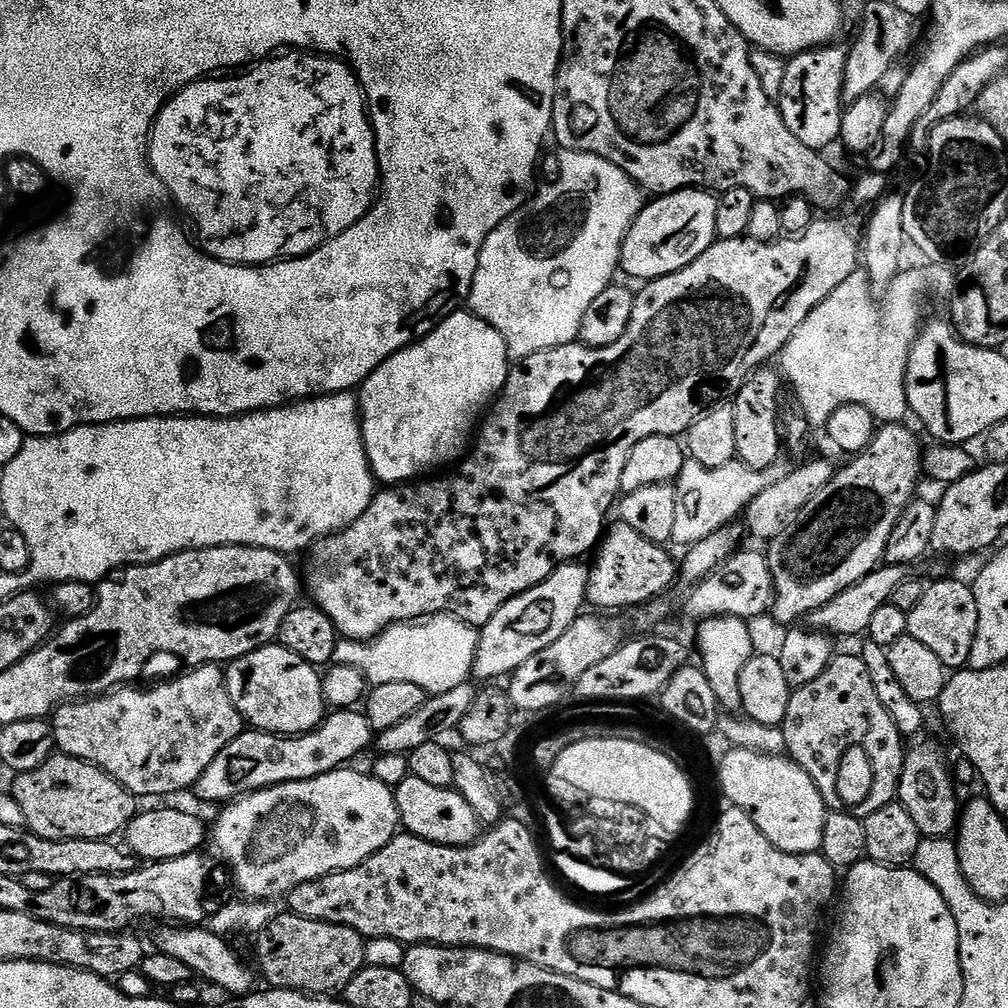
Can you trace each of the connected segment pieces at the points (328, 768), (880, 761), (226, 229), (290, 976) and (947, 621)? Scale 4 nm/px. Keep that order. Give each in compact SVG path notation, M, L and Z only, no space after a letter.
M360 710L333 711L320 727L313 732L305 732L303 736L274 736L270 732L245 730L218 754L218 758L214 758L214 762L210 762L210 766L206 766L194 786L194 792L202 799L219 805L275 784L318 778L345 767L359 752L370 748L373 740L368 717Z
M833 655L826 670L822 670L814 682L799 685L788 697L782 727L787 755L802 770L806 770L806 774L812 776L814 786L822 794L824 806L829 812L850 814L864 821L867 816L874 814L874 810L897 799L900 775L904 769L906 740L890 714L886 714L886 706L878 702L878 694L874 690L870 670L866 670L863 655Z
M292 50L287 54L276 54L271 58L265 58L259 61L255 66L249 67L243 74L232 74L229 76L232 76L229 80L220 80L224 78L195 80L192 84L188 84L185 88L181 88L180 91L165 104L164 109L158 114L158 118L152 124L152 138L148 141L148 161L152 164L152 169L156 171L156 177L163 182L169 197L173 196L178 203L189 204L189 206L192 207L192 216L196 219L197 230L200 231L200 240L198 239L198 244L207 255L214 257L216 260L221 260L223 264L242 264L245 266L268 266L273 262L279 261L281 258L299 258L301 256L307 256L309 252L313 252L315 248L321 248L321 246L333 240L338 234L350 230L350 226L357 224L364 215L372 211L374 207L374 197L377 195L378 185L381 183L380 163L376 157L376 136L372 133L372 125L368 119L368 109L364 98L364 90L360 87L360 81L356 79L356 73L353 72L343 60L323 54L313 54L308 50Z
M277 914L272 921L270 921L269 924L267 924L264 929L258 935L255 937L256 940L256 964L255 967L258 969L260 967L260 972L262 975L264 975L264 980L266 983L265 985L271 986L272 988L285 988L286 990L290 990L291 992L303 992L309 996L318 996L321 998L327 997L329 994L336 994L339 993L349 982L350 978L354 978L354 974L358 974L361 970L364 969L365 962L364 962L364 946L366 943L365 937L362 937L358 934L358 930L354 930L350 926L342 926L341 924L331 924L330 922L318 922L317 920L311 920L310 918L302 918L301 916L293 916L291 914Z
M940 580L937 584L929 583L922 594L922 602L918 602L918 606L914 606L914 610L908 613L908 635L918 638L918 642L934 650L934 654L942 658L944 667L949 670L960 670L967 665L977 630L978 602L972 593L972 584L968 582L963 584L960 580Z

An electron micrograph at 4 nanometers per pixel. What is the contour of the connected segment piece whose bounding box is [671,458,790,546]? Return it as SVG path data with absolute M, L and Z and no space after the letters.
M738 458L726 462L726 466L707 468L702 462L685 459L679 476L674 481L676 489L676 505L674 506L674 534L671 543L691 546L702 542L702 538L710 538L718 530L729 527L732 520L748 509L750 502L762 494L774 482L782 482L786 478L790 464L787 459L775 460L766 470L754 470L743 464Z

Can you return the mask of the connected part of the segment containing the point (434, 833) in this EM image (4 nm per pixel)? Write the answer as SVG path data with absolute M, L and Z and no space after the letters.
M409 774L394 789L394 795L400 823L405 833L422 838L426 842L455 848L464 848L474 843L481 835L480 819L474 814L474 810L470 810L470 804L462 798L462 794L453 787L430 786L430 782L422 782L422 778Z

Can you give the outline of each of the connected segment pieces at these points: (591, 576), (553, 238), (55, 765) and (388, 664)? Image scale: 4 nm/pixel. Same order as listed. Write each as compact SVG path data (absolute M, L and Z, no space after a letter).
M616 522L605 531L595 549L596 561L588 568L589 605L596 608L632 608L663 597L664 591L678 580L678 564L672 561L667 547L650 542L638 530Z
M569 148L563 149L559 153L559 158L562 163L561 178L551 189L553 192L544 192L541 196L539 194L533 195L515 214L510 218L506 218L506 222L502 222L486 238L478 258L478 270L474 274L472 292L466 301L467 307L474 315L482 318L490 326L494 326L494 330L498 330L498 334L502 334L502 338L508 347L508 355L516 362L526 359L530 354L538 354L542 350L550 350L563 344L571 344L579 337L582 318L586 315L586 306L590 306L590 302L594 302L594 298L598 298L598 294L602 294L602 290L606 290L613 283L612 275L618 272L620 268L620 247L622 242L626 238L630 226L636 221L638 214L644 209L646 203L646 196L640 185L631 180L622 169L614 166L606 158L602 158L598 154L575 152Z
M53 754L42 766L29 772L21 772L10 785L10 791L18 806L22 806L22 814L27 831L50 840L96 839L111 841L114 834L123 833L135 816L138 815L137 797L127 792L110 774L102 771L97 764L79 760L73 756Z
M437 614L426 616L403 624L393 624L381 632L380 635L367 642L359 640L341 639L336 645L335 663L354 666L364 675L369 685L375 686L386 682L414 682L426 694L435 694L454 690L457 681L447 676L447 672L461 672L461 677L472 676L472 662L476 657L476 647L480 641L479 631L471 628L466 622L462 622L453 616Z

